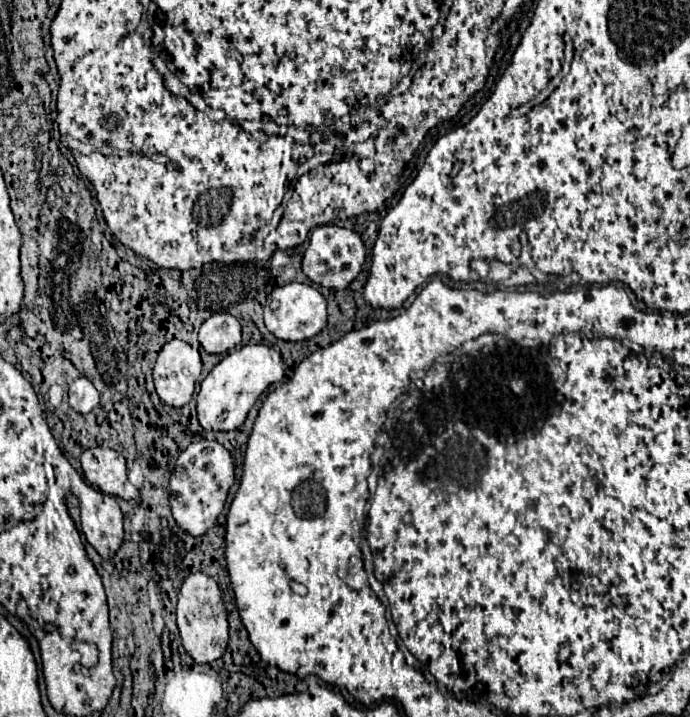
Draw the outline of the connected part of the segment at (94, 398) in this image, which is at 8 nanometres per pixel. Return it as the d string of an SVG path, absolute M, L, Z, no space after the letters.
M78 377L70 383L70 405L78 413L88 413L98 405L98 391L90 379Z

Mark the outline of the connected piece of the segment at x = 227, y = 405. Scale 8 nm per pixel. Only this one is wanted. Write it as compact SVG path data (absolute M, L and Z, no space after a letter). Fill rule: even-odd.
M244 345L232 349L200 383L196 411L198 421L206 431L234 431L238 429L256 399L276 381L284 379L284 361L280 351L266 345Z

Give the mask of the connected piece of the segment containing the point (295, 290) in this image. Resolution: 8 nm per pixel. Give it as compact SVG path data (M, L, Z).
M288 283L284 287L278 287L272 291L272 299L278 301L278 307L272 311L272 315L264 317L266 327L272 335L284 341L304 341L314 337L318 331L326 327L326 299L322 293L306 283Z

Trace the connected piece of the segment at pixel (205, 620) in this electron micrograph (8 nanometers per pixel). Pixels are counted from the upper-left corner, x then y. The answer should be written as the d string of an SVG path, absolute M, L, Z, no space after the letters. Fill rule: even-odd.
M204 573L188 575L178 595L176 615L178 615L182 645L196 663L212 663L224 655L228 643L228 621L226 621L226 609L220 587L216 585L214 579L206 577Z

